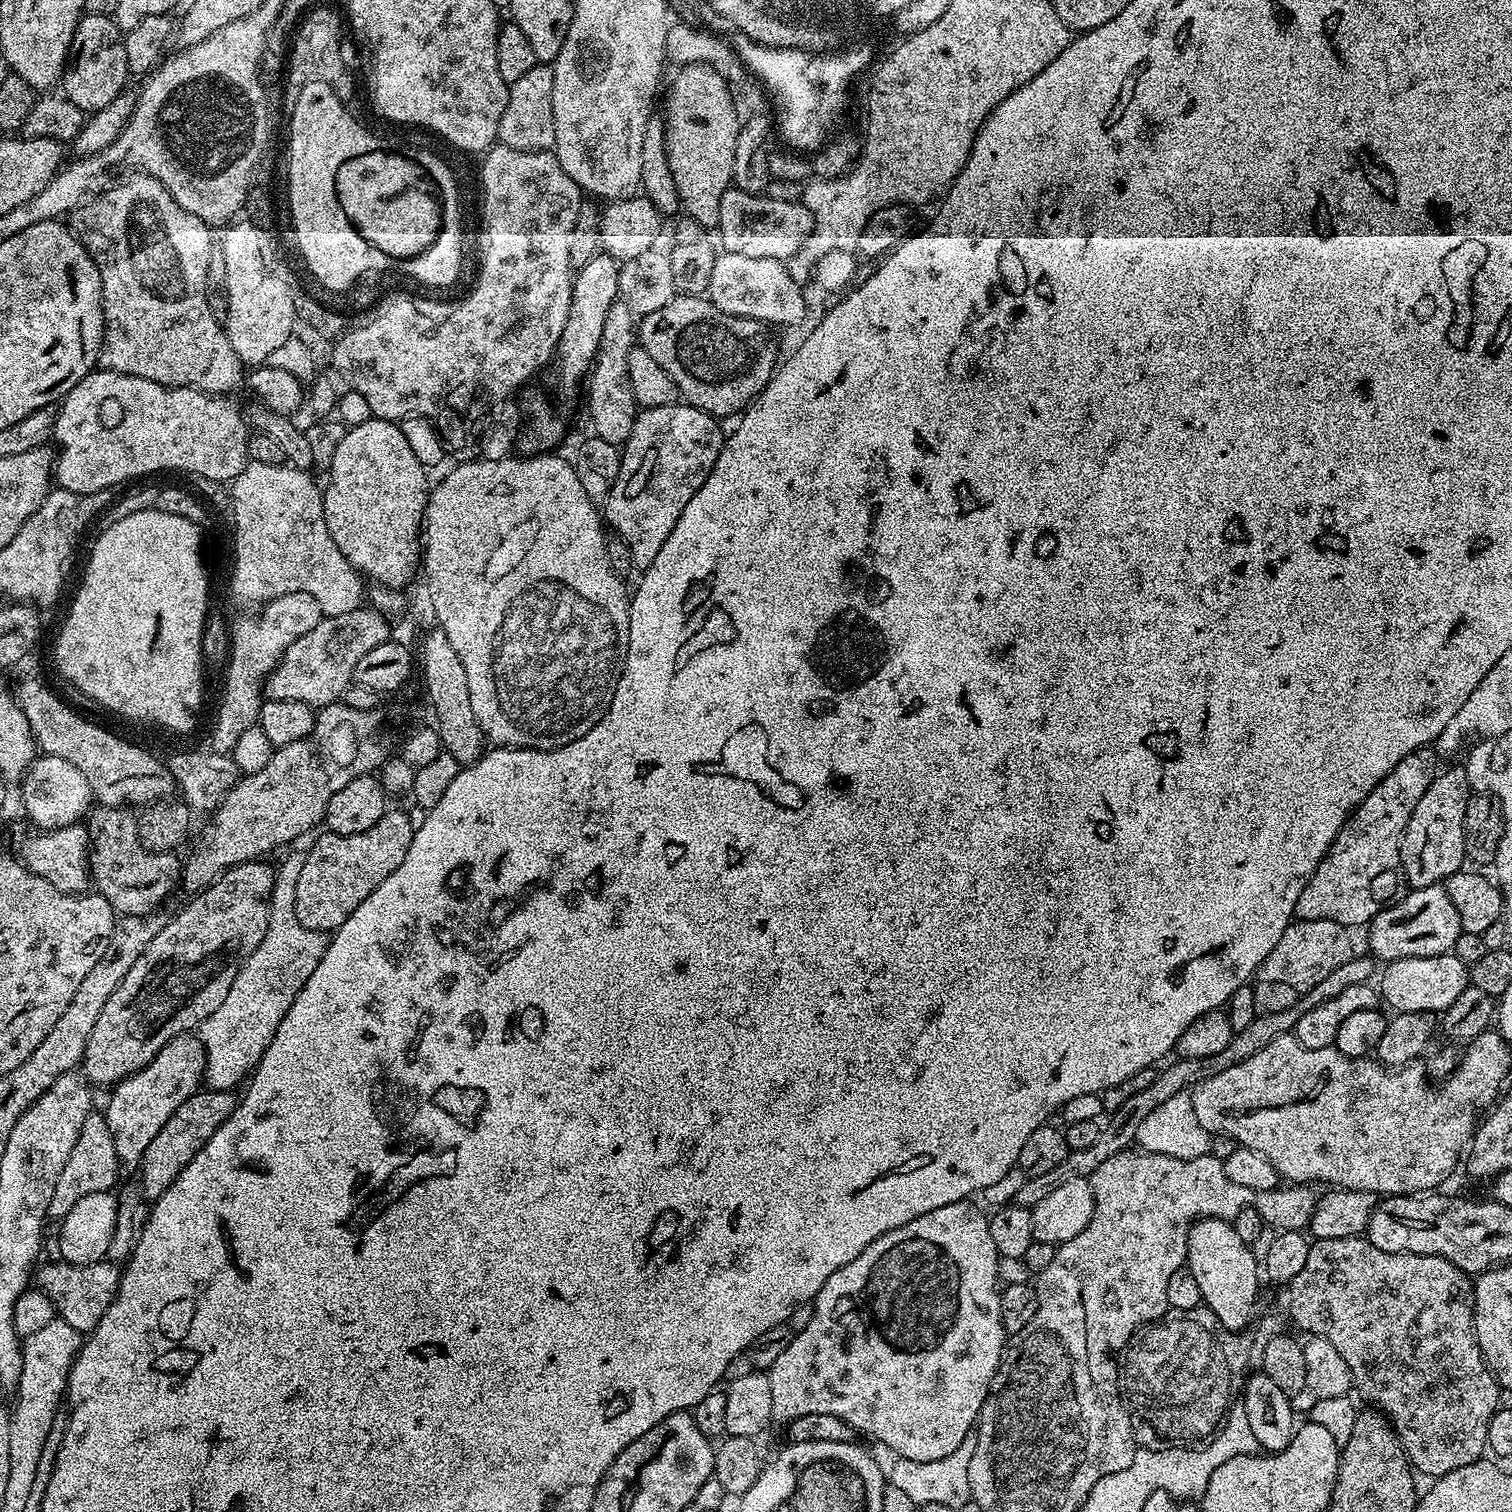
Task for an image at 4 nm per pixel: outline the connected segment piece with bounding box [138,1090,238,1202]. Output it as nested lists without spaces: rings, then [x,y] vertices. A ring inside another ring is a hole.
[[[201,1090],[186,1098],[186,1102],[182,1102],[182,1106],[178,1106],[178,1110],[174,1110],[174,1114],[166,1118],[166,1126],[162,1126],[158,1134],[154,1134],[138,1165],[138,1187],[145,1201],[154,1202],[173,1184],[178,1174],[182,1174],[182,1170],[190,1162],[190,1158],[194,1158],[194,1154],[202,1150],[202,1146],[211,1138],[214,1130],[218,1130],[218,1126],[222,1126],[222,1122],[228,1120],[237,1103],[238,1096],[235,1091]]]

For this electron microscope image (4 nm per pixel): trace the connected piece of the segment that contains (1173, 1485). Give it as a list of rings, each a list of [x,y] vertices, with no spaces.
[[[1233,1403],[1228,1409],[1228,1415],[1224,1417],[1220,1431],[1216,1433],[1214,1439],[1207,1446],[1158,1450],[1158,1456],[1162,1454],[1162,1458],[1160,1458],[1160,1480],[1152,1480],[1152,1489],[1154,1490],[1154,1486],[1160,1486],[1160,1492],[1170,1490],[1170,1495],[1178,1500],[1199,1501],[1203,1497],[1214,1470],[1218,1470],[1218,1466],[1222,1466],[1222,1462],[1235,1456],[1251,1456],[1260,1451],[1261,1446],[1258,1439],[1254,1438],[1253,1431],[1250,1430],[1243,1403]]]

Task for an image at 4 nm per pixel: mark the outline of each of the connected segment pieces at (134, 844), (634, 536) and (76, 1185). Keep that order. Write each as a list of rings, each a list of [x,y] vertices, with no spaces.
[[[96,806],[87,813],[86,827],[88,830],[88,843],[90,845],[90,880],[102,895],[105,896],[107,907],[120,916],[149,917],[157,911],[156,908],[168,895],[171,894],[182,880],[182,860],[179,855],[170,852],[151,852],[140,845],[138,830],[136,829],[137,817],[131,816],[127,807],[109,808]]]
[[[683,402],[637,411],[634,430],[630,430],[630,438],[623,444],[620,453],[618,478],[614,478],[614,486],[602,504],[602,516],[607,527],[620,536],[626,546],[630,546],[633,569],[648,568],[650,562],[658,558],[658,550],[662,550],[666,538],[670,538],[670,530],[678,526],[678,518],[682,518],[686,502],[698,494],[702,482],[706,482],[710,470],[714,470],[714,462],[718,462],[718,454],[726,439],[725,429],[720,429],[720,424],[717,417]]]
[[[92,1110],[83,1122],[70,1158],[67,1159],[61,1177],[58,1178],[53,1201],[50,1202],[49,1206],[49,1217],[64,1217],[67,1211],[74,1206],[74,1202],[85,1197],[86,1194],[115,1189],[117,1187],[116,1175],[120,1171],[122,1171],[122,1165],[116,1156],[114,1138],[110,1134],[108,1124],[99,1111]]]

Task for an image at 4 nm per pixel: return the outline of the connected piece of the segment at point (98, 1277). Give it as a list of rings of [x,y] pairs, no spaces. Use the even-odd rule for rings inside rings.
[[[107,1258],[88,1265],[44,1262],[39,1265],[34,1280],[40,1291],[45,1292],[52,1305],[56,1307],[59,1319],[74,1326],[74,1330],[87,1334],[98,1326],[102,1314],[106,1314],[110,1302],[116,1297],[121,1271],[119,1263]]]

